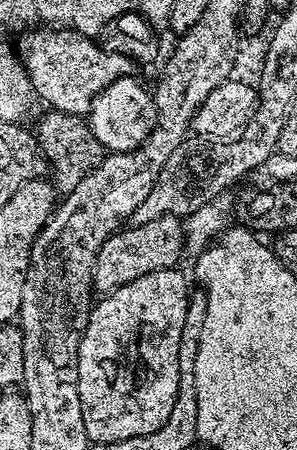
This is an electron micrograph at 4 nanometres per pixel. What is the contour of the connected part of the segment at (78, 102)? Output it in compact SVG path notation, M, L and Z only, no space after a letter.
M32 29L28 33L20 47L18 43L18 54L28 71L33 92L39 98L41 95L53 111L87 116L102 89L133 74L133 60L105 51L95 38L80 35L71 29Z

